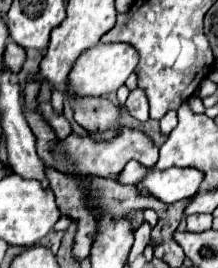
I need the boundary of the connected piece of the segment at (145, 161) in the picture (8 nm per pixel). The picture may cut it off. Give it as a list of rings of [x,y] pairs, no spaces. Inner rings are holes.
[[[118,126],[118,134],[114,138],[100,142],[92,136],[70,134],[66,140],[60,142],[60,154],[66,154],[66,158],[76,158],[76,162],[80,162],[80,170],[102,178],[116,178],[130,160],[140,162],[144,168],[152,168],[158,162],[158,148],[154,146],[154,142],[144,132],[126,126]]]

